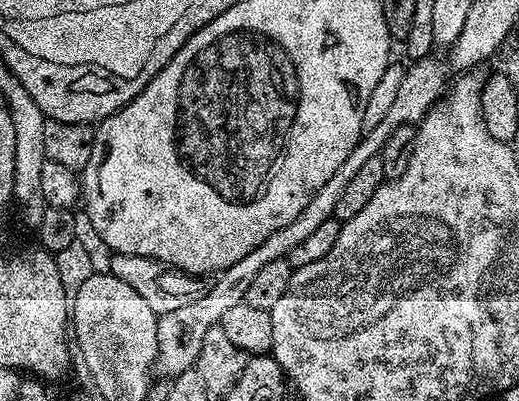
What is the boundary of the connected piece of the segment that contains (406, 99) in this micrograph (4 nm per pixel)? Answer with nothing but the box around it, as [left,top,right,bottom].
[153,57,448,380]

